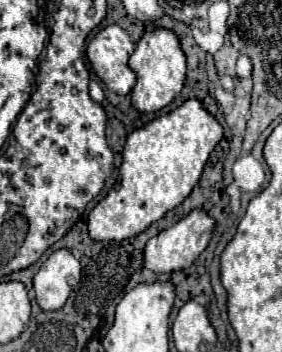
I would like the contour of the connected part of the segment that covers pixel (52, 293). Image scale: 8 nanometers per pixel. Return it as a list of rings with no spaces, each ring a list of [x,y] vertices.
[[[59,249],[49,255],[33,279],[33,289],[41,309],[61,309],[79,283],[81,263],[69,249]]]

